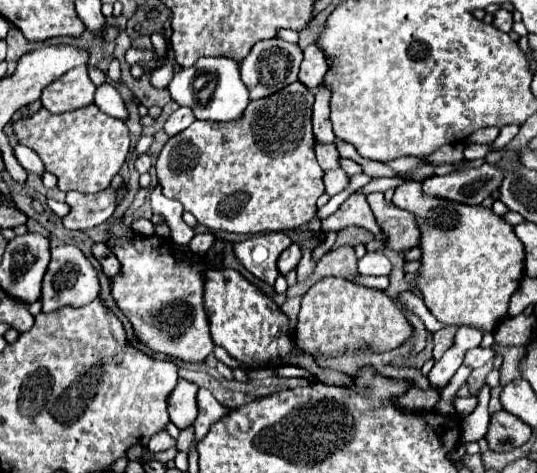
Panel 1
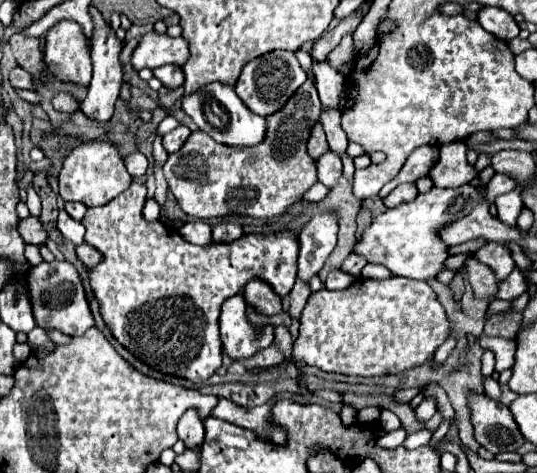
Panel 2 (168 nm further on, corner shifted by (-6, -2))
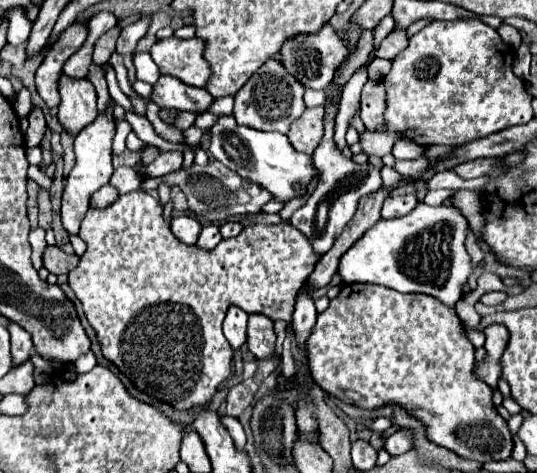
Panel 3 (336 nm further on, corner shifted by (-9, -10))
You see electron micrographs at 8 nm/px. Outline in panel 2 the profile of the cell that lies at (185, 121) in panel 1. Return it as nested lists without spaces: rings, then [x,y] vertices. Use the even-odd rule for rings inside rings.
[[[178,125],[174,131],[166,133],[166,135],[162,137],[162,143],[164,143],[166,151],[168,151],[168,153],[178,151],[178,149],[182,147],[182,143],[188,139],[188,135],[190,135],[190,133],[192,133],[192,131],[190,131],[186,125]]]

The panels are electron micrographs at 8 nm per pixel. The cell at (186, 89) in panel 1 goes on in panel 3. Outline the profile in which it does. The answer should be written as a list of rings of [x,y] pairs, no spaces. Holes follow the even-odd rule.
[[[231,115],[219,119],[219,123],[211,129],[211,155],[221,161],[225,167],[235,171],[247,181],[257,183],[259,187],[267,189],[275,201],[289,203],[291,199],[305,197],[309,191],[309,183],[313,181],[315,169],[311,165],[311,157],[299,153],[291,147],[287,135],[279,133],[261,133],[251,131],[249,127],[239,127]],[[299,185],[299,187],[295,187]]]

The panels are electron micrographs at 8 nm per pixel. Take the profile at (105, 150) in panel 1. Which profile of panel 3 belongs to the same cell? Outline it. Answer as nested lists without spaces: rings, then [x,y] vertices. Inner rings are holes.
[[[103,185],[95,197],[91,197],[91,205],[97,205],[97,207],[107,207],[109,203],[113,203],[119,195],[115,193],[115,189],[111,185]]]

